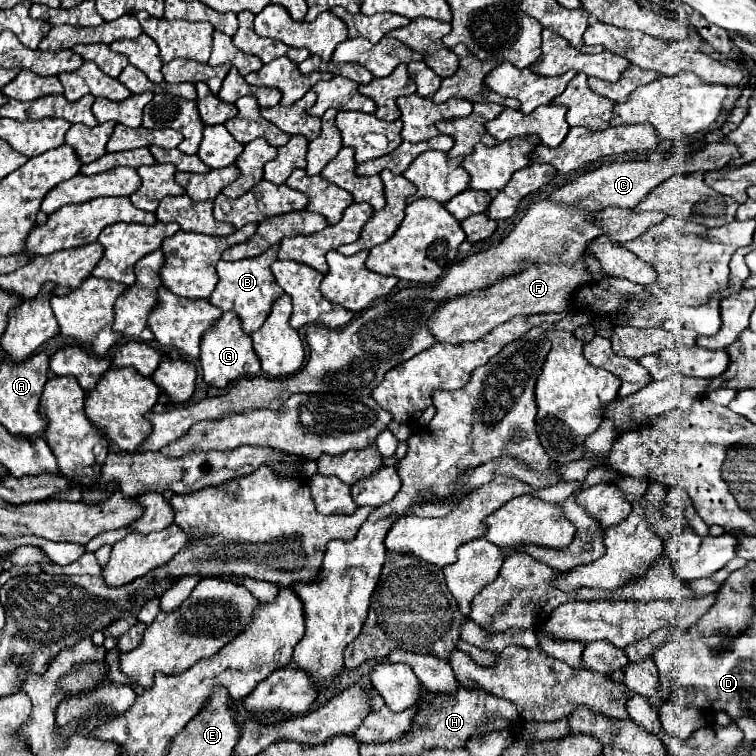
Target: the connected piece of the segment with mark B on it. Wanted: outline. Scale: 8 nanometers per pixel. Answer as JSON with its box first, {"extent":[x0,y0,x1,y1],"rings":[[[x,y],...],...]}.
{"extent":[210,244,284,334],"rings":[[[276,244],[276,246],[268,248],[268,252],[256,256],[256,258],[248,258],[248,260],[238,260],[238,262],[220,260],[218,266],[216,266],[220,282],[218,282],[216,290],[210,296],[210,302],[214,306],[218,306],[222,312],[226,312],[226,310],[236,312],[238,318],[240,318],[242,330],[246,334],[256,332],[264,324],[266,316],[270,314],[270,308],[272,308],[274,300],[284,294],[284,290],[276,284],[276,278],[274,278],[272,270],[270,270],[270,264],[276,260],[278,248],[280,246]]]}

